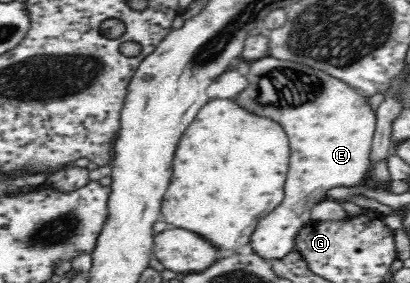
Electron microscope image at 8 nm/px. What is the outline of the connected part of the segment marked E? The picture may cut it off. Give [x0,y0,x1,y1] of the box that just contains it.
[235,60,376,260]

